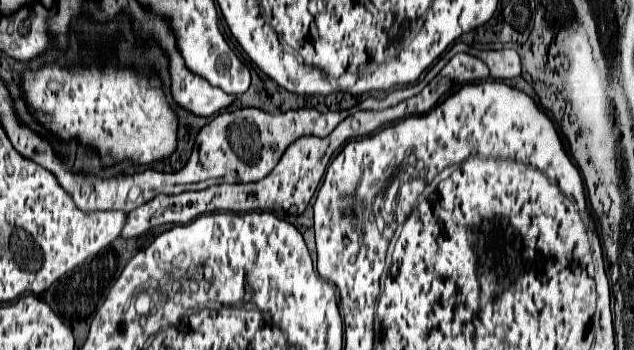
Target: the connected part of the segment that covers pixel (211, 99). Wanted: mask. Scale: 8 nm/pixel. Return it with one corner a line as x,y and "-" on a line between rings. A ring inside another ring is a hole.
172,49
166,53
168,73
170,73
170,93
176,105
190,111
192,115
210,117
220,109
226,109
236,97
226,95
222,89
212,87
206,79
186,71
182,57

